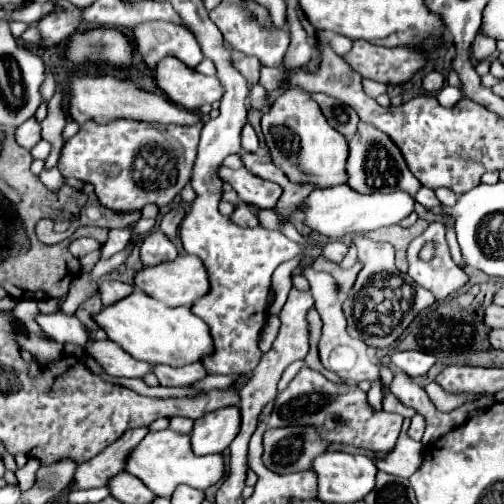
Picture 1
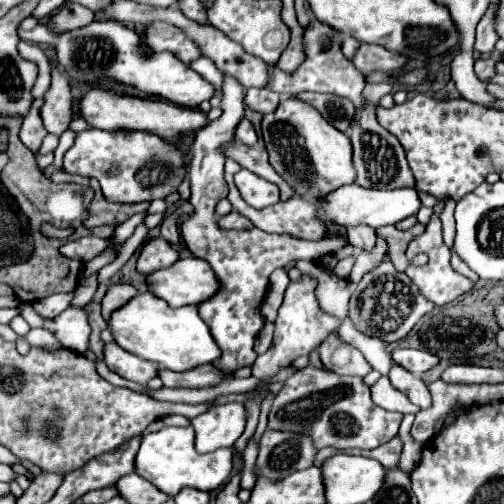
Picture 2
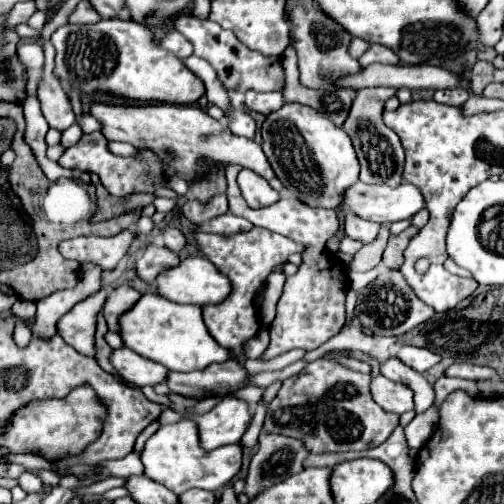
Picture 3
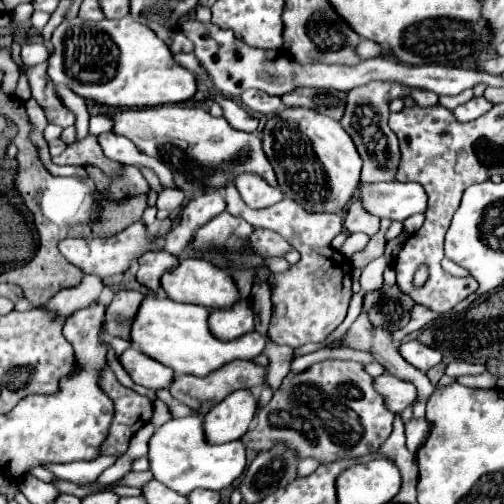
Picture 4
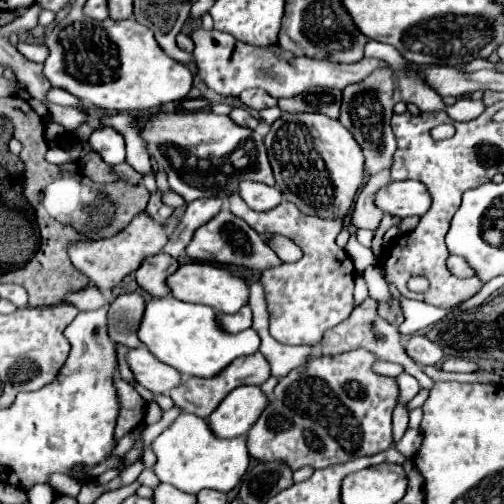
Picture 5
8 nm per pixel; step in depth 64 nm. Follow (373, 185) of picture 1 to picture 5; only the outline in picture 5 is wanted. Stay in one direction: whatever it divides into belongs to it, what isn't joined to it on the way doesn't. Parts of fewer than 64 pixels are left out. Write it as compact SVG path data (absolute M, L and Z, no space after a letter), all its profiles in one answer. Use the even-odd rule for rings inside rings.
M368 40L364 46L364 56L378 58L378 60L384 60L390 64L388 70L378 70L378 72L370 74L366 80L362 80L360 84L346 86L342 92L340 124L344 128L348 128L350 134L354 136L354 140L360 144L364 158L366 158L366 166L364 166L366 176L374 176L376 172L392 168L392 160L394 160L394 152L396 152L396 138L390 128L390 118L392 118L392 106L396 102L406 102L406 104L414 102L424 112L444 110L444 112L448 112L448 116L452 120L458 120L458 122L474 120L476 116L480 116L486 110L482 100L466 100L466 102L456 102L454 106L444 106L442 98L436 94L436 90L426 86L418 78L418 74L410 68L410 64L390 44Z

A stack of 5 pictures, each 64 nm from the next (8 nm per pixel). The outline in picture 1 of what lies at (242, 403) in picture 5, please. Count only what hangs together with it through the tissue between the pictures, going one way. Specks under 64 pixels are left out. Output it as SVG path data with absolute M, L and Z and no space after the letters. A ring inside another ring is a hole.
M236 406L214 410L194 422L192 450L198 456L224 452L240 430L240 412Z

